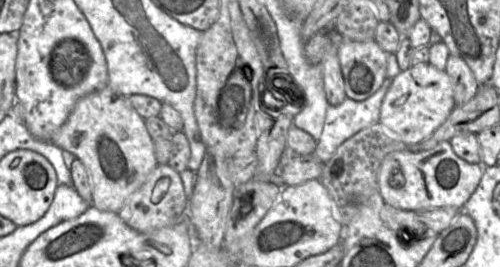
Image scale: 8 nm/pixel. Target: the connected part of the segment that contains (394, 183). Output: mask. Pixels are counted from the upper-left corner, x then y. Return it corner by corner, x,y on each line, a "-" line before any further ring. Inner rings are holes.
442,141
430,150
396,151
386,155
380,166
378,187
383,201
398,209
462,209
476,190
483,170
482,164
471,164
458,157
450,141

